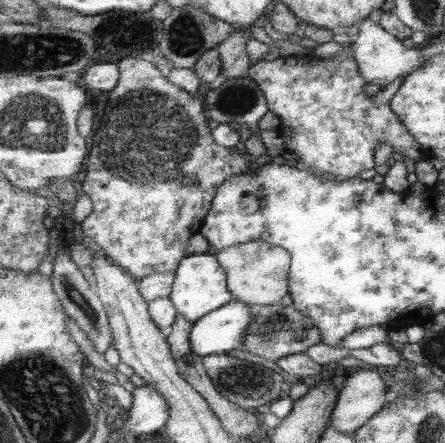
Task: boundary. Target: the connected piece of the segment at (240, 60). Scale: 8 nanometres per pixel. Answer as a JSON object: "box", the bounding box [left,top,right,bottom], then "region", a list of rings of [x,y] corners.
{"box":[218,27,252,79],"region":[[[245,27],[241,30],[237,28],[227,41],[218,45],[221,60],[223,60],[223,71],[221,75],[224,79],[245,77],[248,75],[252,65],[251,57],[247,49],[247,41],[252,39],[251,33],[245,31]]]}

